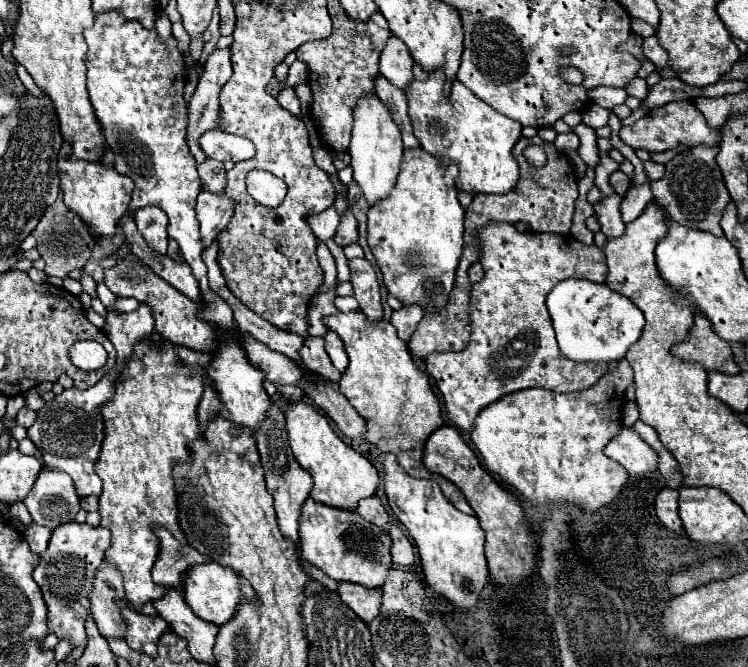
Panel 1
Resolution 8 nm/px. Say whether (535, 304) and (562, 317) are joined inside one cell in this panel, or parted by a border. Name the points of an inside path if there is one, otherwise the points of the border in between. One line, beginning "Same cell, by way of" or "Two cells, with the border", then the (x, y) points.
Two cells, with the border (572, 278), (559, 282), (549, 292), (546, 299), (546, 305), (552, 318), (560, 353), (567, 357)

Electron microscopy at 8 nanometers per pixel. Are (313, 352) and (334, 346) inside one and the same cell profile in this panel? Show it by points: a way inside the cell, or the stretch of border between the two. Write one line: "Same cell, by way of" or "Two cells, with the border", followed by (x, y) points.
Two cells, with the border (324, 338), (324, 347), (327, 351), (327, 354), (329, 355), (329, 358), (331, 359), (332, 365), (340, 373), (342, 373)

